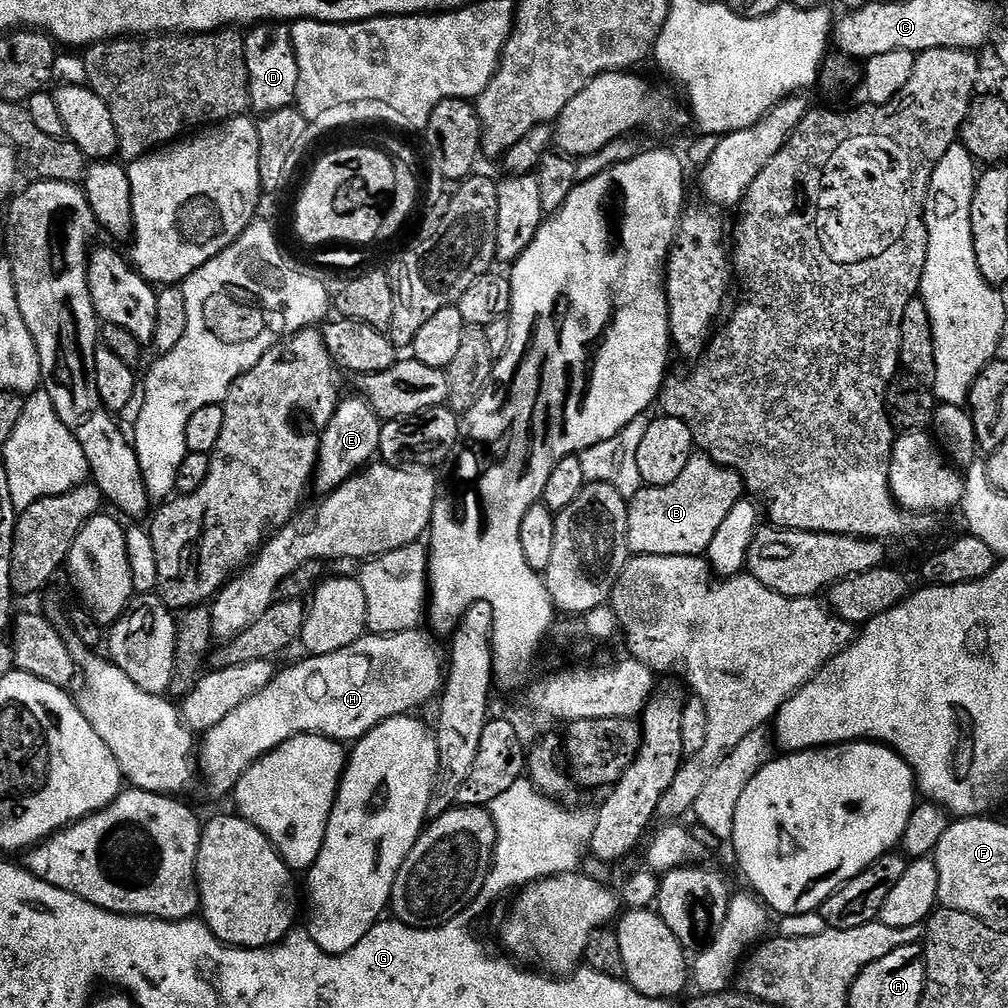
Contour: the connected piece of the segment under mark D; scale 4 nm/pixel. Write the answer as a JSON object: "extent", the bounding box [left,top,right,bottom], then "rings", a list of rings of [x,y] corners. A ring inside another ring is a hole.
{"extent":[244,22,298,117],"rings":[[[284,22],[257,24],[245,35],[244,49],[246,70],[250,74],[251,111],[261,117],[293,107],[298,94],[298,58],[294,50],[291,27]]]}

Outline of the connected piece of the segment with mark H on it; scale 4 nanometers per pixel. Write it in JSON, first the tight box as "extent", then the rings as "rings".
{"extent":[198,630,446,796],"rings":[[[413,630],[410,632],[395,632],[389,636],[378,636],[375,634],[365,634],[357,638],[350,646],[346,646],[342,650],[334,650],[330,654],[322,654],[314,656],[305,655],[305,660],[300,660],[297,664],[292,664],[289,668],[281,667],[273,676],[265,688],[258,690],[258,694],[254,694],[254,698],[246,698],[246,702],[242,702],[242,706],[238,706],[238,710],[234,710],[231,714],[226,714],[226,718],[222,718],[222,722],[218,722],[218,726],[211,728],[209,732],[203,733],[204,753],[199,753],[198,764],[204,768],[204,780],[208,783],[208,788],[216,796],[224,796],[235,789],[236,783],[244,777],[246,770],[254,762],[258,762],[267,752],[273,752],[278,746],[282,746],[290,738],[301,736],[302,734],[314,734],[315,736],[325,736],[331,740],[339,740],[341,742],[355,742],[361,740],[370,730],[377,728],[382,722],[394,720],[398,716],[407,716],[415,713],[415,708],[420,708],[423,704],[428,704],[439,697],[446,683],[446,656],[440,653],[440,648],[431,640],[431,635],[423,636],[423,631]]]}

